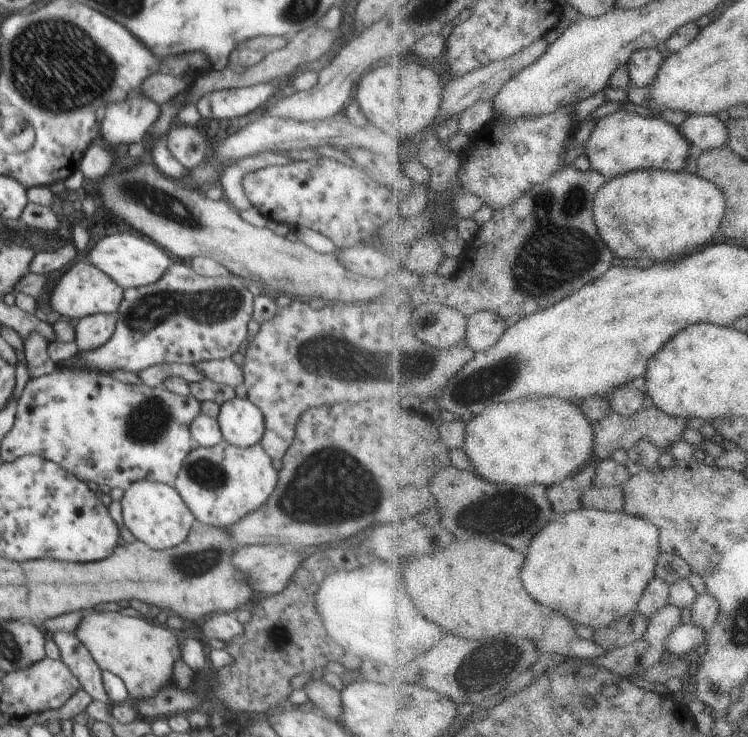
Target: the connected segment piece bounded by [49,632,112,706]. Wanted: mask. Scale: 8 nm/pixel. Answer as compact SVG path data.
M56 632L49 635L58 646L61 658L66 666L78 678L80 686L94 700L100 700L102 704L112 705L110 698L106 696L104 684L102 684L102 671L94 662L92 655L84 644L74 636L74 633Z

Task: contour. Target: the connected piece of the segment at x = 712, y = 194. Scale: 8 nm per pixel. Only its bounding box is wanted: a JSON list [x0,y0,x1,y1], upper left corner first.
[595,169,729,260]

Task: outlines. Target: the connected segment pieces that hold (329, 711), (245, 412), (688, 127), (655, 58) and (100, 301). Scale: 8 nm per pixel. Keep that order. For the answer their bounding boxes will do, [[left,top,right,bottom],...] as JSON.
[[304,677,342,721],[216,397,264,448],[679,114,731,150],[628,48,664,87],[50,260,124,320]]

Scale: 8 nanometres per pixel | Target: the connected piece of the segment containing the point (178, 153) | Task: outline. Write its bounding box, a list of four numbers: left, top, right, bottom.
[166,123,208,169]

